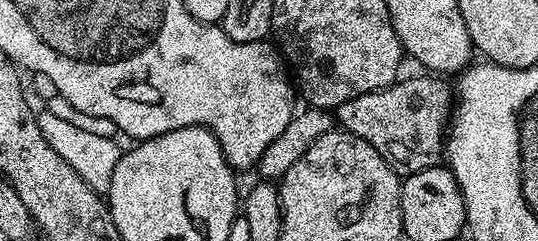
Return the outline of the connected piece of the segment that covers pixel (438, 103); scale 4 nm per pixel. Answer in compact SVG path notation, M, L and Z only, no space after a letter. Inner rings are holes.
M427 73L419 74L423 75L417 76L416 79L403 77L389 87L365 93L361 97L353 97L353 101L345 101L333 111L342 130L361 137L361 141L369 141L369 145L373 145L373 149L381 153L383 160L400 177L416 175L430 167L440 166L445 159L445 136L449 131L449 116L453 111L453 91L439 80L442 78L432 77Z

